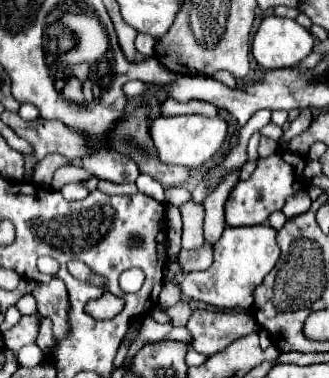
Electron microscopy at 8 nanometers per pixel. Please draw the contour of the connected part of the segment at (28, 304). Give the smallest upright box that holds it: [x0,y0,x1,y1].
[16,294,37,315]

